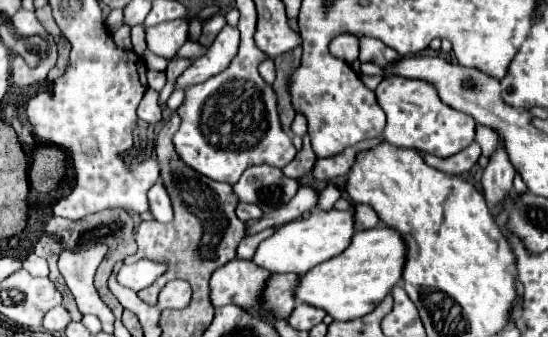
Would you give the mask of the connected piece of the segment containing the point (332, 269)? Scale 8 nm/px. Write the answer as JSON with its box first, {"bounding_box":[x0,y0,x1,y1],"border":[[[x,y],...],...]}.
{"bounding_box":[294,227,404,321],"border":[[[374,227],[352,235],[344,253],[312,267],[312,271],[300,275],[294,287],[294,297],[306,305],[324,309],[336,321],[350,321],[372,313],[376,305],[390,293],[400,281],[404,265],[404,243],[390,227]]]}

